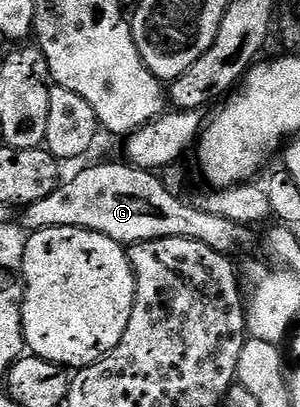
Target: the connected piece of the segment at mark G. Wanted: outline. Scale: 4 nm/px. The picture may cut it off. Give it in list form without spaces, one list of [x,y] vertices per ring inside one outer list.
[[[126,161],[95,163],[77,172],[68,183],[60,182],[49,197],[22,208],[24,232],[80,227],[124,245],[150,239],[192,239],[228,257],[254,253],[254,230],[248,224],[217,217],[217,213],[209,213],[196,204],[194,207],[175,195],[178,194],[154,171],[142,171]]]

